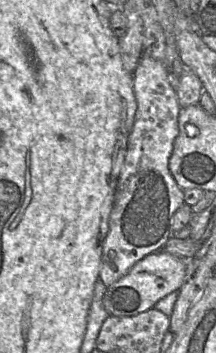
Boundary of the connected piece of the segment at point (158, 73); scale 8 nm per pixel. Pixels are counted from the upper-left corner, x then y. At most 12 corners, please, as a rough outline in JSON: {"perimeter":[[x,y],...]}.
{"perimeter":[[142,54],[137,109],[102,248],[106,287],[163,249],[184,191],[181,110]]}

